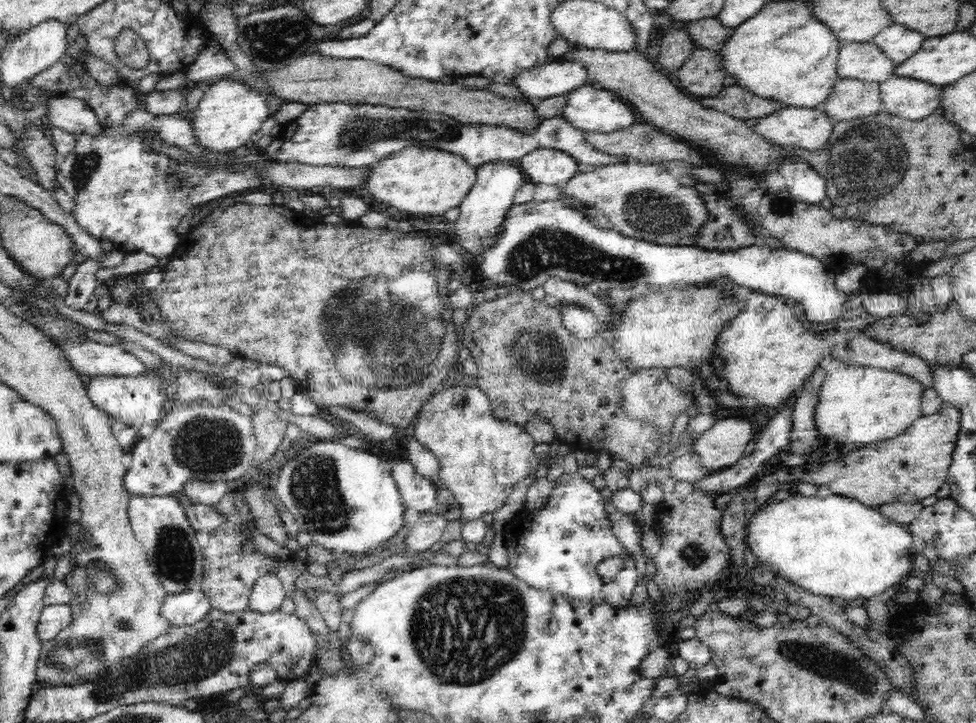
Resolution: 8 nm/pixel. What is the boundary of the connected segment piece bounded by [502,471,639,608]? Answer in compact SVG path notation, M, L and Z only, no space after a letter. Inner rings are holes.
M578 471L573 472L573 473L562 473L560 475L559 478L557 478L555 480L555 483L553 484L554 488L551 492L551 495L549 496L549 499L547 500L547 503L539 509L536 509L535 511L530 511L530 509L522 509L509 523L506 523L503 526L503 535L506 538L506 550L507 550L507 555L508 555L508 560L509 560L509 569L510 571L512 571L512 573L519 579L522 580L524 584L528 584L528 586L532 587L532 588L536 588L538 590L548 590L548 591L552 591L552 592L556 592L559 593L560 595L564 595L566 598L568 598L568 600L570 599L580 599L580 601L584 602L584 603L604 603L604 602L608 602L610 603L610 606L612 607L618 607L620 608L621 606L624 605L628 605L628 602L630 602L630 598L632 598L632 594L634 594L634 588L636 588L636 586L638 586L638 569L636 569L636 567L634 567L634 559L630 559L630 557L628 557L628 555L624 555L623 552L623 548L622 548L622 543L618 542L618 537L614 536L614 533L610 532L610 524L612 524L612 521L608 520L608 512L606 512L606 508L604 507L604 504L606 504L606 502L604 501L604 497L602 497L602 494L600 493L600 491L598 491L599 489L594 487L594 485L592 485L592 481L587 480L586 478L582 477ZM624 555L624 560L623 563L625 564L625 567L619 572L619 574L612 578L612 580L610 581L602 581L602 578L598 577L598 573L597 573L597 564L600 564L603 560L612 558L612 557L616 557L616 556L623 556Z

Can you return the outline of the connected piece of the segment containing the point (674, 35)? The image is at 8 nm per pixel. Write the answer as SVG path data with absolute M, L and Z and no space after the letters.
M686 29L667 31L659 40L659 66L667 74L673 75L695 49L694 41Z

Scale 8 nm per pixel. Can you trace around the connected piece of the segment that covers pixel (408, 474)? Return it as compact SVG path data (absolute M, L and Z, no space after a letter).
M392 457L393 479L398 487L402 504L419 513L430 511L436 504L437 487L416 472L415 466L402 457Z

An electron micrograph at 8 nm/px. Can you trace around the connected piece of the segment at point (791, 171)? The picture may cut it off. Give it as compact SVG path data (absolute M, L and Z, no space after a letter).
M786 160L779 172L785 178L787 190L803 203L820 205L826 196L824 178L802 160Z

